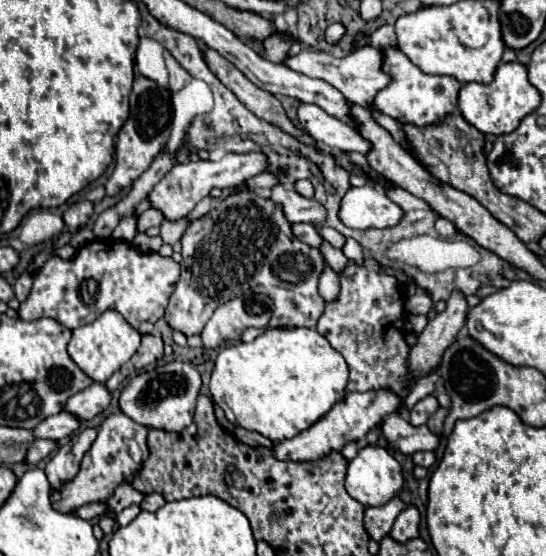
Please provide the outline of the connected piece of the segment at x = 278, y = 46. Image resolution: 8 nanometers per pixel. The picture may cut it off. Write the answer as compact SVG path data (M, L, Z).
M276 34L276 36L270 36L264 40L264 56L266 56L266 60L270 60L274 64L280 64L286 58L288 48L290 48L290 42L286 42L282 34Z

